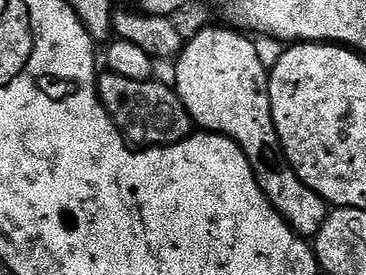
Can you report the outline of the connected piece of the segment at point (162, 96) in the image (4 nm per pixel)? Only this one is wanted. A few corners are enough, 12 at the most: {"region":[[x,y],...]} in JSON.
{"region":[[112,70],[99,100],[128,143],[156,147],[192,135],[176,91]]}

